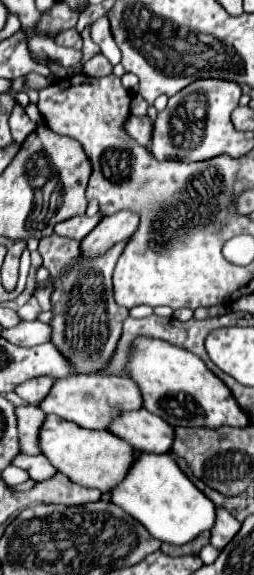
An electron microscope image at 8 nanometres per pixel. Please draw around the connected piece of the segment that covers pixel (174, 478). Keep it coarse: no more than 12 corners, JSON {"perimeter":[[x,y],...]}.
{"perimeter":[[137,452],[111,502],[161,542],[187,544],[215,504],[169,454]]}

